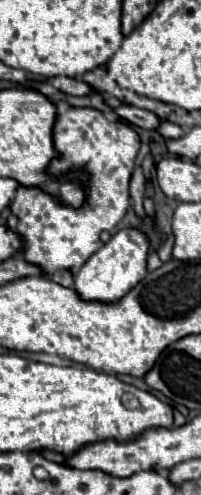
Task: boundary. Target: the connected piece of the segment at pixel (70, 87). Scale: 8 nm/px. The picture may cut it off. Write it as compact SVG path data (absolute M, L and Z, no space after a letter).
M61 75L61 77L47 79L47 83L53 85L55 89L67 93L67 95L89 95L89 93L93 93L93 87L87 85L85 81L81 81L79 77L77 79L71 79L71 77L63 77Z

